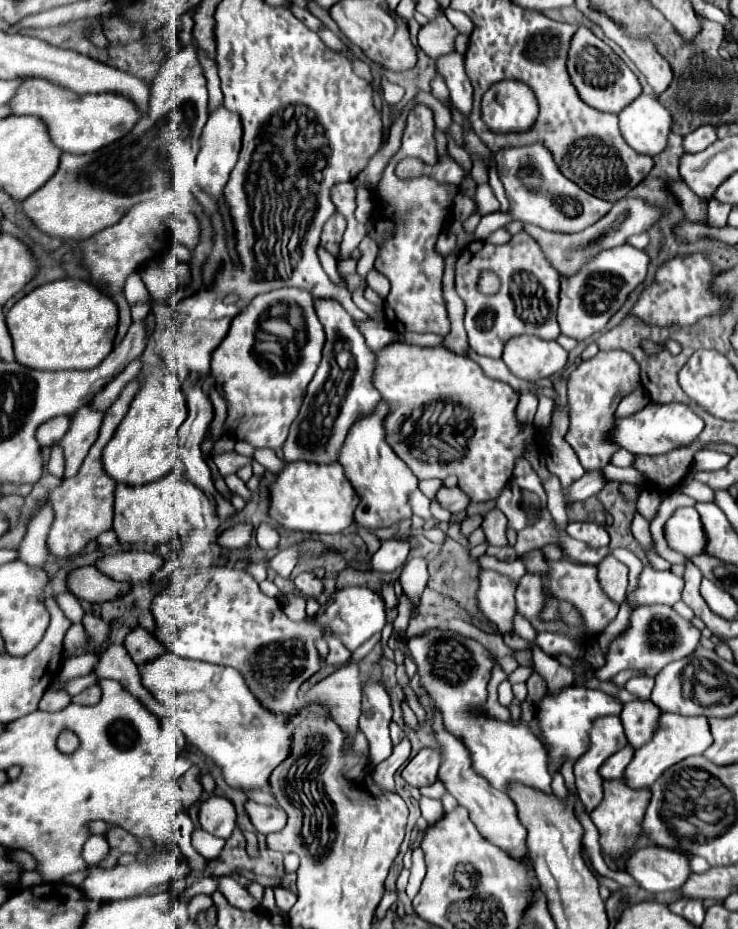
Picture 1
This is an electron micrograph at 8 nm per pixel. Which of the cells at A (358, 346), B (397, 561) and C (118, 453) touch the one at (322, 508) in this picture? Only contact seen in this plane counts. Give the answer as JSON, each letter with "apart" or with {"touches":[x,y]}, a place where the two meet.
{"A":{"touches":[311,462]},"B":"apart","C":"apart"}

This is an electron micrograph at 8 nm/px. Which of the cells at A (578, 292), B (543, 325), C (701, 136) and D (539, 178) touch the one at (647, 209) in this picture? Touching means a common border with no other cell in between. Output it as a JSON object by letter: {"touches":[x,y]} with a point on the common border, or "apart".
{"A":{"touches":[591,260]},"B":{"touches":[543,253]},"C":"apart","D":{"touches":[569,232]}}

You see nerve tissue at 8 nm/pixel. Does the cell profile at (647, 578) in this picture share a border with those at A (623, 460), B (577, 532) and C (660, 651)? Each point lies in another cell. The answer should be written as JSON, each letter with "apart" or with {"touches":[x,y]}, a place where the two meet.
{"A":"apart","B":"apart","C":{"touches":[653,604]}}

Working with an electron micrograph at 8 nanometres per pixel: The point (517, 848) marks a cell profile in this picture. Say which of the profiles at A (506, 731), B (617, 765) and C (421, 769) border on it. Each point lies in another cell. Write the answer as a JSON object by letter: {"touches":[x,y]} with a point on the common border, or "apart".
{"A":{"touches":[468,750]},"B":"apart","C":{"touches":[440,764]}}

